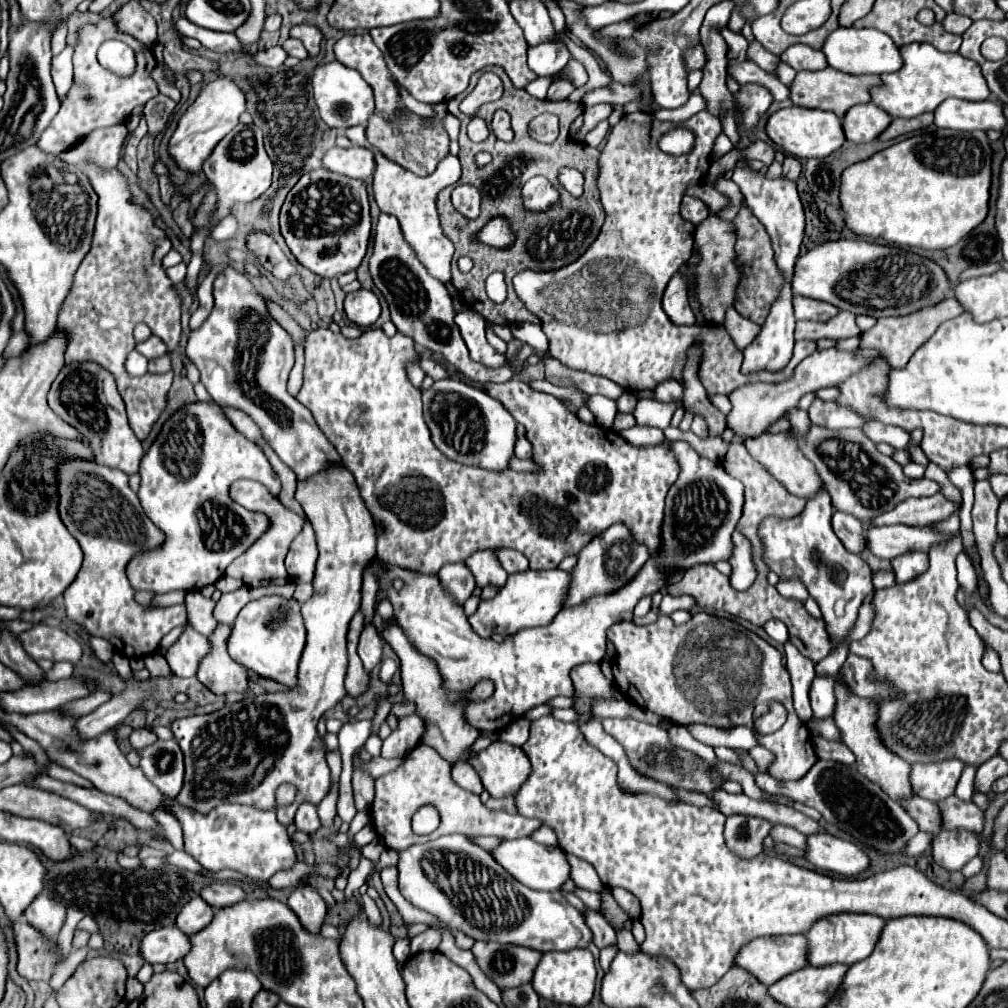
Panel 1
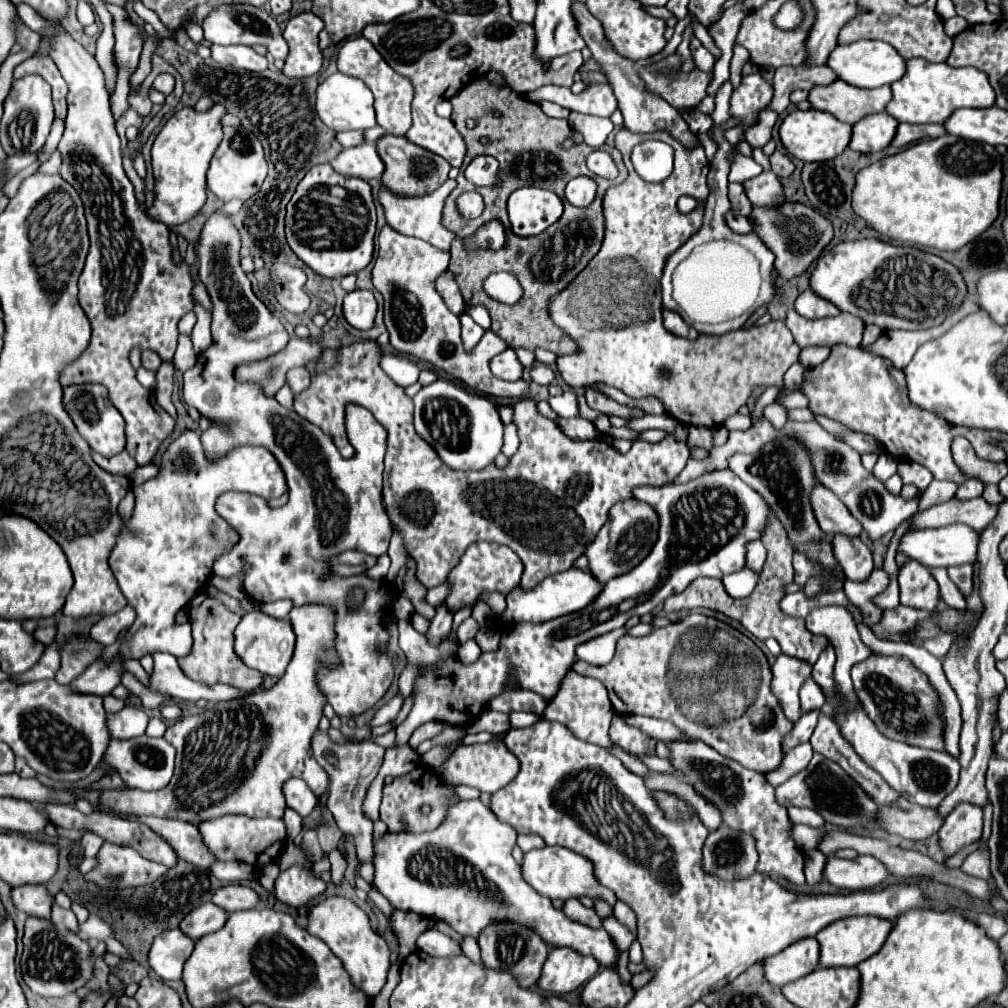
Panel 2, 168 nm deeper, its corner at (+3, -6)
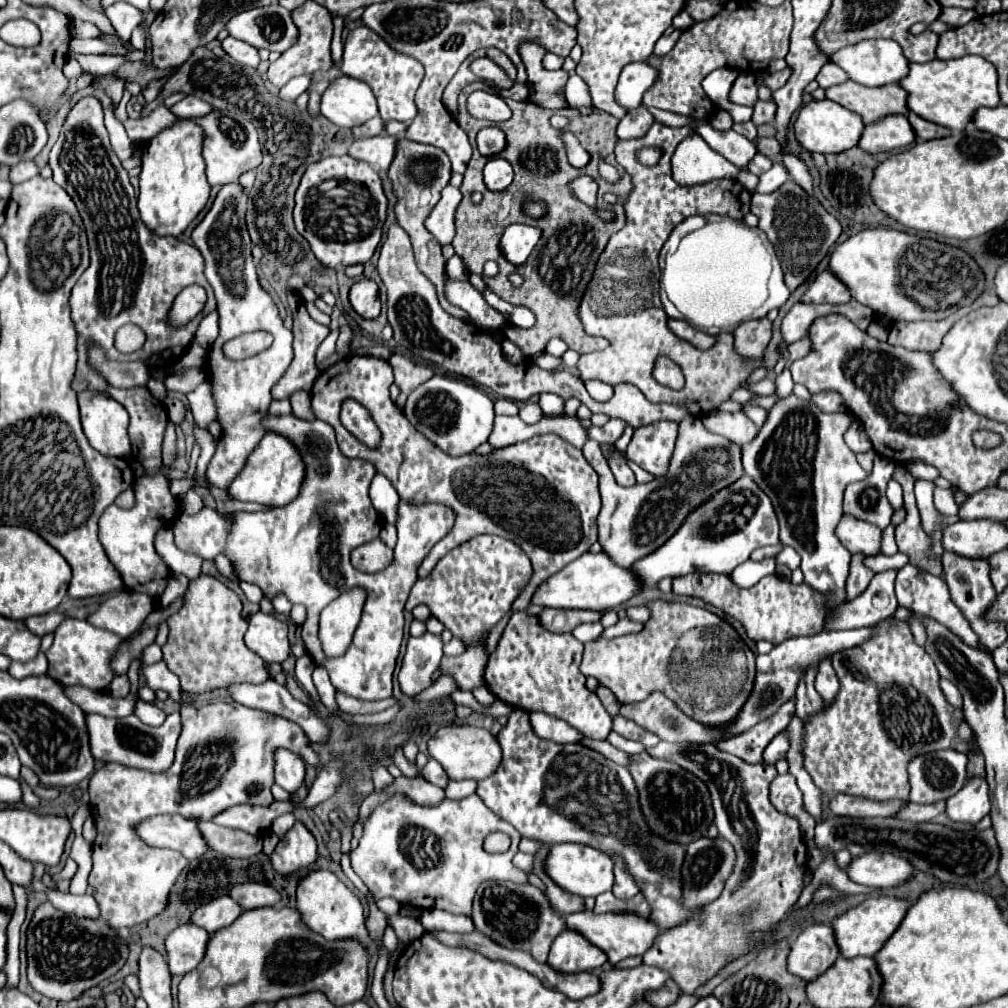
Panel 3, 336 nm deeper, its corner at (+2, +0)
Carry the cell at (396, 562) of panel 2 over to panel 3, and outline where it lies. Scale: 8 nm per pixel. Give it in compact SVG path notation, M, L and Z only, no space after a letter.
M380 473L372 481L370 499L372 499L374 509L382 515L382 519L386 523L394 523L396 521L396 509L398 509L398 503L400 503L398 493L392 487L392 483L384 475L380 475Z

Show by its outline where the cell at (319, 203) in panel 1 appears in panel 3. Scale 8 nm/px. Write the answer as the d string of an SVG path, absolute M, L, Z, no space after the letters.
M350 155L324 157L306 167L306 173L296 191L294 225L310 243L316 259L330 269L366 263L374 255L382 223L386 219L386 197L378 173L364 161L354 161Z

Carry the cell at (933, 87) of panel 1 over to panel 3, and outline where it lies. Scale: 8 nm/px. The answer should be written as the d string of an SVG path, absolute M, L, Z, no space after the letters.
M966 55L950 61L910 63L910 73L900 81L900 87L908 93L908 111L918 113L926 121L960 131L970 123L978 107L996 107L1000 103L996 81L998 75L992 63L978 55Z

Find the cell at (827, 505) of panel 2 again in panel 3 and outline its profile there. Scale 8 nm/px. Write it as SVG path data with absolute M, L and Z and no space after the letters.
M842 513L840 523L836 527L836 535L850 553L864 553L864 555L880 553L880 529L866 521L858 521L848 513Z

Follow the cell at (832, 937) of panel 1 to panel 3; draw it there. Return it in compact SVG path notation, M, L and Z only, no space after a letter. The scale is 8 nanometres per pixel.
M870 897L864 903L860 903L858 907L838 915L836 919L832 919L830 925L834 929L840 955L842 957L858 957L858 955L874 957L882 949L882 945L890 939L890 935L898 929L898 925L904 919L908 907L910 907L910 903L902 901L902 899Z

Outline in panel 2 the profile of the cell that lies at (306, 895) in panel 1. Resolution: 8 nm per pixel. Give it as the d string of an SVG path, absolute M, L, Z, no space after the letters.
M291 865L289 869L281 871L275 881L275 895L277 899L293 905L293 907L307 907L313 897L325 891L325 881L315 877L309 867L305 865Z

